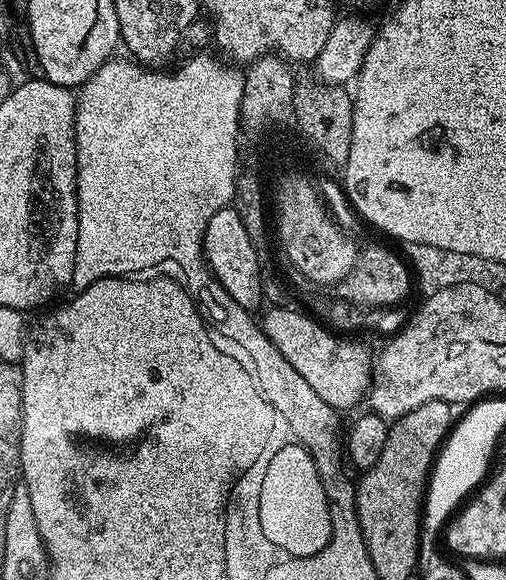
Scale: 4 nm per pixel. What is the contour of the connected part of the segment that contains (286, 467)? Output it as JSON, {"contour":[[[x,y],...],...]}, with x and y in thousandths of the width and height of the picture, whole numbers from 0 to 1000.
{"contour":[[[581,760],[547,769],[524,797],[526,809],[516,814],[518,836],[510,841],[506,879],[512,905],[526,928],[551,941],[559,953],[595,962],[628,955],[654,929],[652,869],[640,847],[638,829],[625,812],[623,795],[597,767]]]}

